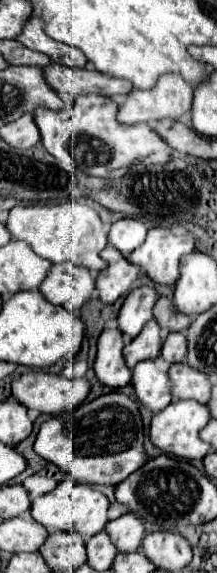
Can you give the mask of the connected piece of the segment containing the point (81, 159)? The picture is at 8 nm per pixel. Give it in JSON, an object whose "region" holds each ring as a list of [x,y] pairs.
{"region":[[[79,95],[73,105],[61,111],[39,109],[35,111],[35,123],[41,131],[45,149],[67,171],[79,171],[91,177],[109,177],[115,169],[129,169],[133,163],[169,163],[171,147],[157,135],[151,125],[127,127],[117,121],[119,105],[111,97],[103,95]]]}

